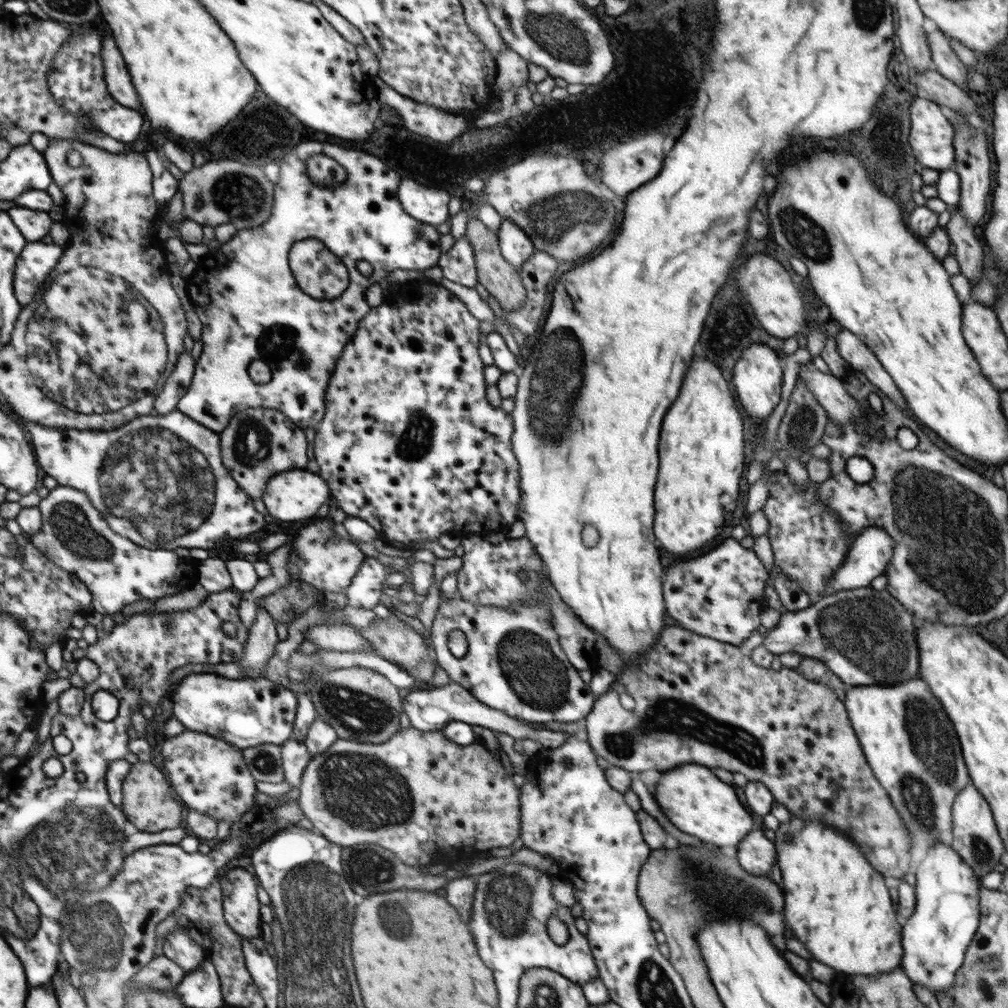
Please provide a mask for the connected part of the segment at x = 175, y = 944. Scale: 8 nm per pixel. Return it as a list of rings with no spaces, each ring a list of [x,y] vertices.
[[[185,930],[169,933],[162,946],[164,956],[175,962],[180,967],[181,974],[184,975],[198,970],[206,958],[202,947],[194,942]]]

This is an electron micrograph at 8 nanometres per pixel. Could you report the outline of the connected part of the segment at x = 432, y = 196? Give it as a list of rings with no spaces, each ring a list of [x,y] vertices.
[[[402,180],[398,187],[398,198],[406,214],[435,227],[450,220],[448,202],[452,195],[440,189],[416,184],[414,180]]]

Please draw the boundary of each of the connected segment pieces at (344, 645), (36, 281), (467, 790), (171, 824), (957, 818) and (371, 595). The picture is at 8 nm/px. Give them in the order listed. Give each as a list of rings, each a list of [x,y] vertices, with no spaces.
[[[314,625],[304,633],[318,650],[371,652],[369,642],[352,625]]]
[[[27,241],[24,252],[17,261],[16,276],[13,278],[16,297],[22,306],[32,302],[32,297],[39,291],[40,284],[50,274],[50,270],[56,268],[64,252],[64,247],[56,243]]]
[[[414,727],[408,729],[400,728],[396,734],[393,734],[383,743],[363,743],[351,741],[350,739],[338,739],[326,752],[315,754],[311,757],[304,774],[302,774],[300,783],[300,798],[296,800],[300,805],[300,810],[304,816],[314,826],[314,831],[324,836],[330,843],[340,848],[354,847],[362,844],[377,845],[388,850],[398,857],[404,864],[414,867],[429,865],[434,860],[456,860],[464,858],[465,860],[477,857],[484,851],[494,848],[504,848],[516,844],[519,841],[520,828],[520,789],[512,781],[513,777],[506,773],[498,757],[490,752],[479,741],[468,746],[460,746],[455,742],[450,742],[441,730],[432,732],[422,732]]]
[[[138,761],[131,764],[130,772],[123,780],[122,792],[123,799],[120,808],[126,819],[134,824],[138,831],[156,833],[181,828],[183,804],[176,802],[174,788],[166,782],[166,776],[154,764],[150,764],[150,761]]]
[[[970,782],[955,796],[952,805],[954,821],[953,838],[950,846],[960,854],[966,864],[974,869],[976,878],[981,879],[986,873],[994,872],[1000,858],[1006,853],[1002,838],[998,833],[993,812],[984,795]]]
[[[365,557],[350,586],[345,590],[348,606],[371,610],[383,600],[382,589],[388,577],[384,566],[376,557]]]

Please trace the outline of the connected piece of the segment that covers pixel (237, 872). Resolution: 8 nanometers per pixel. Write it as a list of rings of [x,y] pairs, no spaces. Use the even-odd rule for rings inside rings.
[[[235,868],[219,881],[224,892],[224,915],[229,926],[244,939],[262,937],[260,934],[261,908],[256,898],[256,880],[246,869]]]

